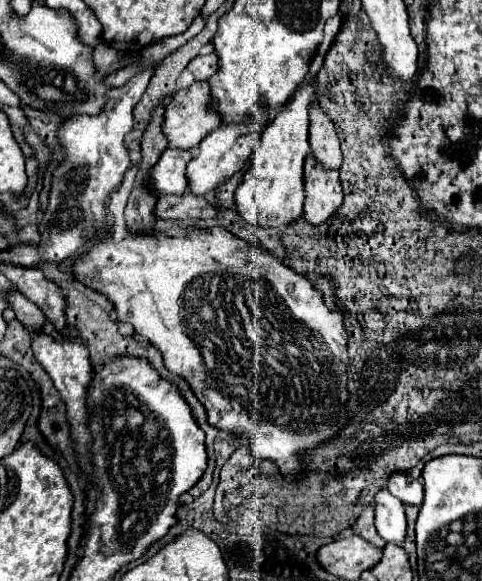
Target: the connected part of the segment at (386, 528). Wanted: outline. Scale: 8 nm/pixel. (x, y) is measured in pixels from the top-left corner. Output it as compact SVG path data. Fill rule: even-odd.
M382 488L374 496L376 500L376 530L386 542L402 544L406 534L406 516L404 516L404 504L388 492L388 488Z

